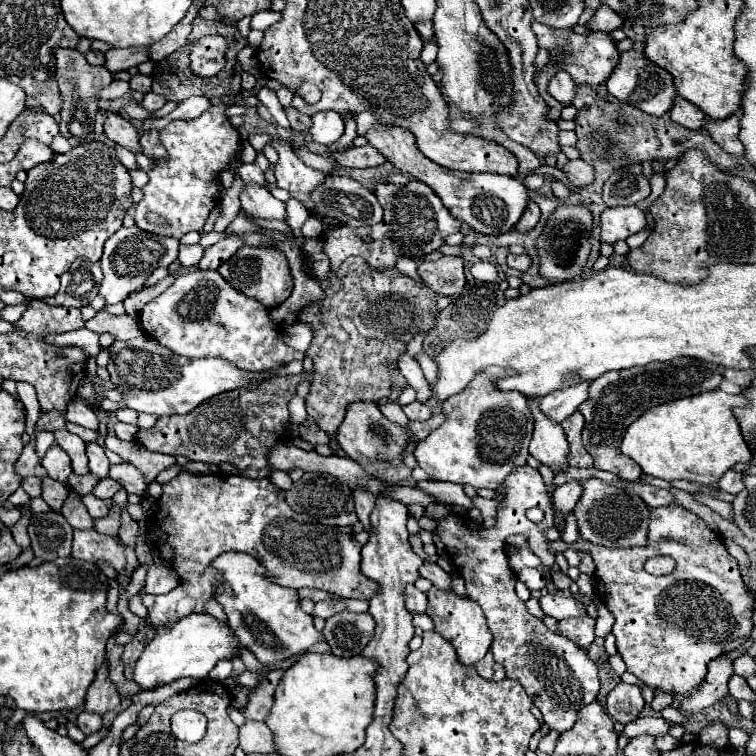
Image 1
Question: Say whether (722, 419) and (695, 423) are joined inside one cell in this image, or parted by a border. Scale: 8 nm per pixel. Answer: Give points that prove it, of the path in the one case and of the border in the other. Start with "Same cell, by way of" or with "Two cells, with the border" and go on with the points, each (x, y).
Same cell, by way of (709, 422)

